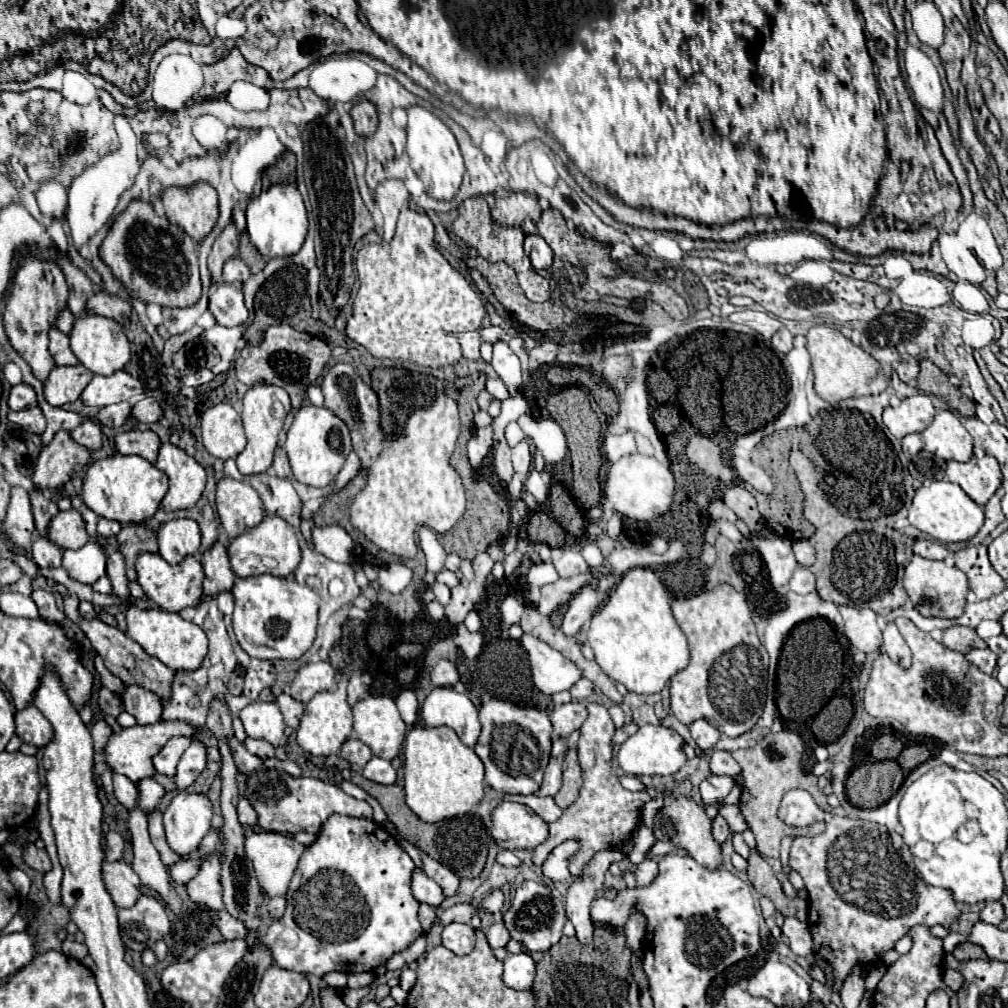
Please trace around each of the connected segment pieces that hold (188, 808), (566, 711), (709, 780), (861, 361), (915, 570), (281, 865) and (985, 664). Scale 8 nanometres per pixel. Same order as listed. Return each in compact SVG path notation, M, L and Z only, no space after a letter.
M179 792L163 814L169 846L183 858L195 852L211 828L213 804L203 792Z
M569 702L555 706L551 712L551 724L557 736L569 736L573 730L579 730L587 718L587 706L581 702Z
M709 774L709 776L699 784L699 790L701 790L703 802L715 806L717 802L721 802L721 800L731 792L733 786L735 786L735 778Z
M827 324L813 326L807 332L806 350L811 354L813 374L815 374L815 392L835 404L847 398L867 396L867 394L881 394L887 388L887 378L879 366L879 362L867 354L863 348L855 346L851 340L847 340L837 328L831 328Z
M913 556L905 568L903 588L907 590L911 602L923 616L937 616L937 618L959 618L965 612L965 596L967 596L967 576L955 568L947 566L945 562L929 560L923 556Z
M255 832L247 834L245 850L255 866L259 884L263 886L265 894L271 898L285 896L305 846L287 834Z
M985 648L985 650L971 650L971 652L965 654L965 658L967 658L967 662L971 666L977 666L985 674L993 674L993 670L997 666L997 654L991 652L989 648Z

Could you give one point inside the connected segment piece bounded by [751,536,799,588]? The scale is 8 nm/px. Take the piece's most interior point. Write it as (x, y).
(776, 551)

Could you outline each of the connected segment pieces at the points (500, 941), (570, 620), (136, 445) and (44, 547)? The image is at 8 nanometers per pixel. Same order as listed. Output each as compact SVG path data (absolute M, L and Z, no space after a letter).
M495 922L489 930L487 930L487 938L489 938L489 946L495 950L495 948L503 948L507 942L509 942L509 934L507 930L503 930L503 924L501 922Z
M583 586L573 600L569 602L569 608L563 616L563 624L561 630L567 636L577 636L577 632L591 620L593 612L597 610L597 606L601 604L601 596L597 592L595 586Z
M129 430L115 438L115 446L119 454L137 454L149 462L155 462L161 442L151 430Z
M37 538L31 546L31 558L41 566L41 568L59 568L61 566L61 556L63 550L59 546L55 546L51 540L47 538Z

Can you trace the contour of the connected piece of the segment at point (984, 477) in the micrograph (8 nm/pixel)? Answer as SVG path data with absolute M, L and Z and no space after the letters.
M987 454L983 458L971 456L969 462L947 462L947 476L953 484L959 484L965 494L979 506L989 502L1003 480L999 462Z

